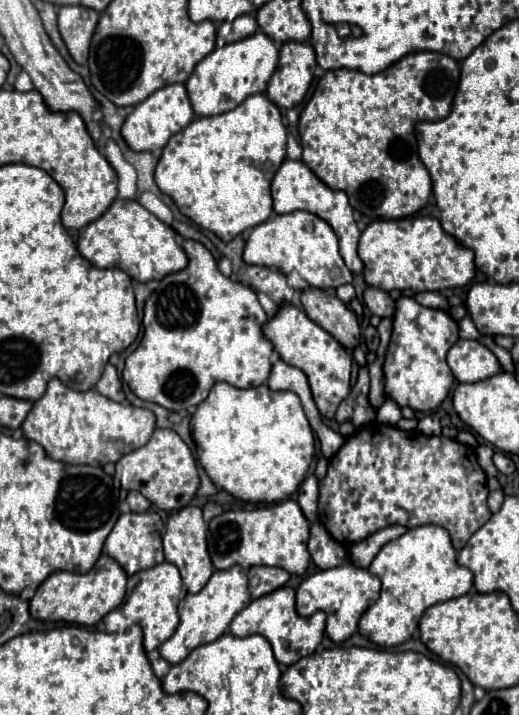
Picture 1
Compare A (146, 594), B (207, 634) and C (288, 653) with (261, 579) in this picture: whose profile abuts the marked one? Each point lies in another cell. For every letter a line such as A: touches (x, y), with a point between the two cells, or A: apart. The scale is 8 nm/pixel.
A: apart
B: touches (247, 585)
C: touches (270, 592)

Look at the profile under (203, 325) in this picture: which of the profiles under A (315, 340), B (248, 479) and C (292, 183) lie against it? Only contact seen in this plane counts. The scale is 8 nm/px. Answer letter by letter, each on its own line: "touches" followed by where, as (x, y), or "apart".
A: touches (268, 338)
B: touches (228, 384)
C: apart

